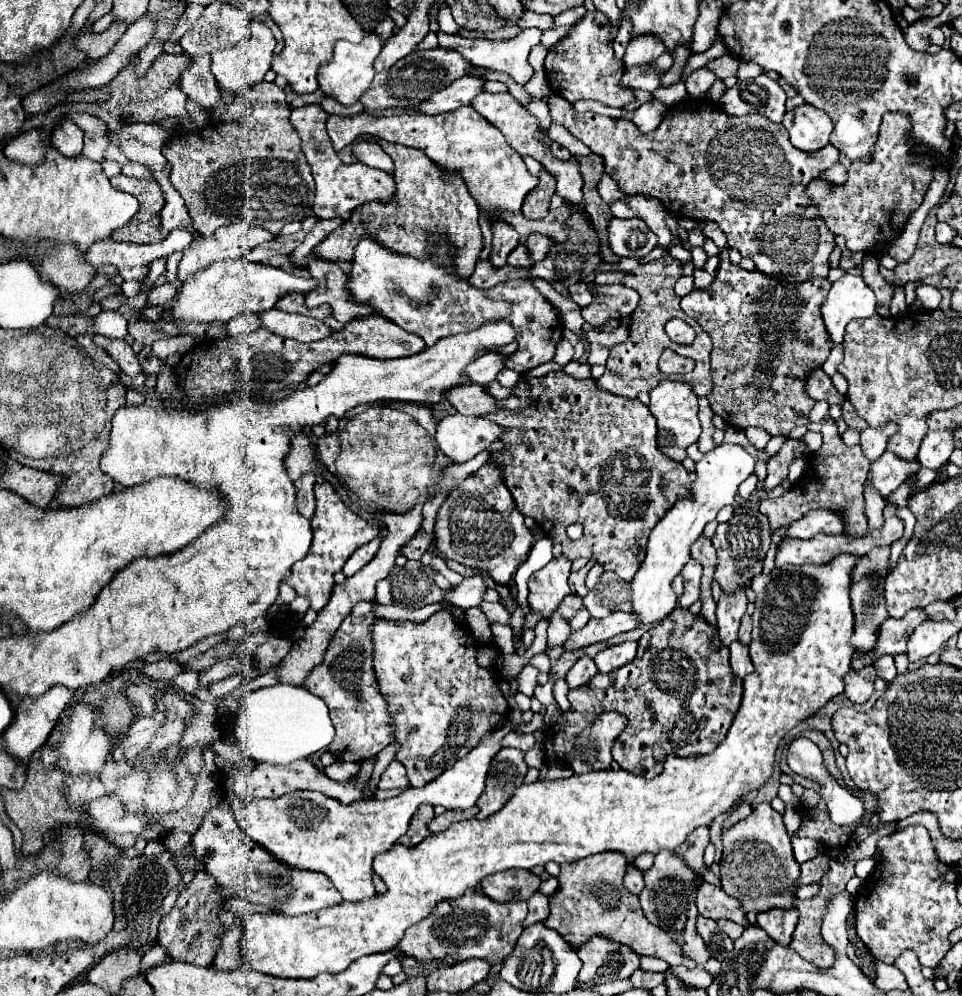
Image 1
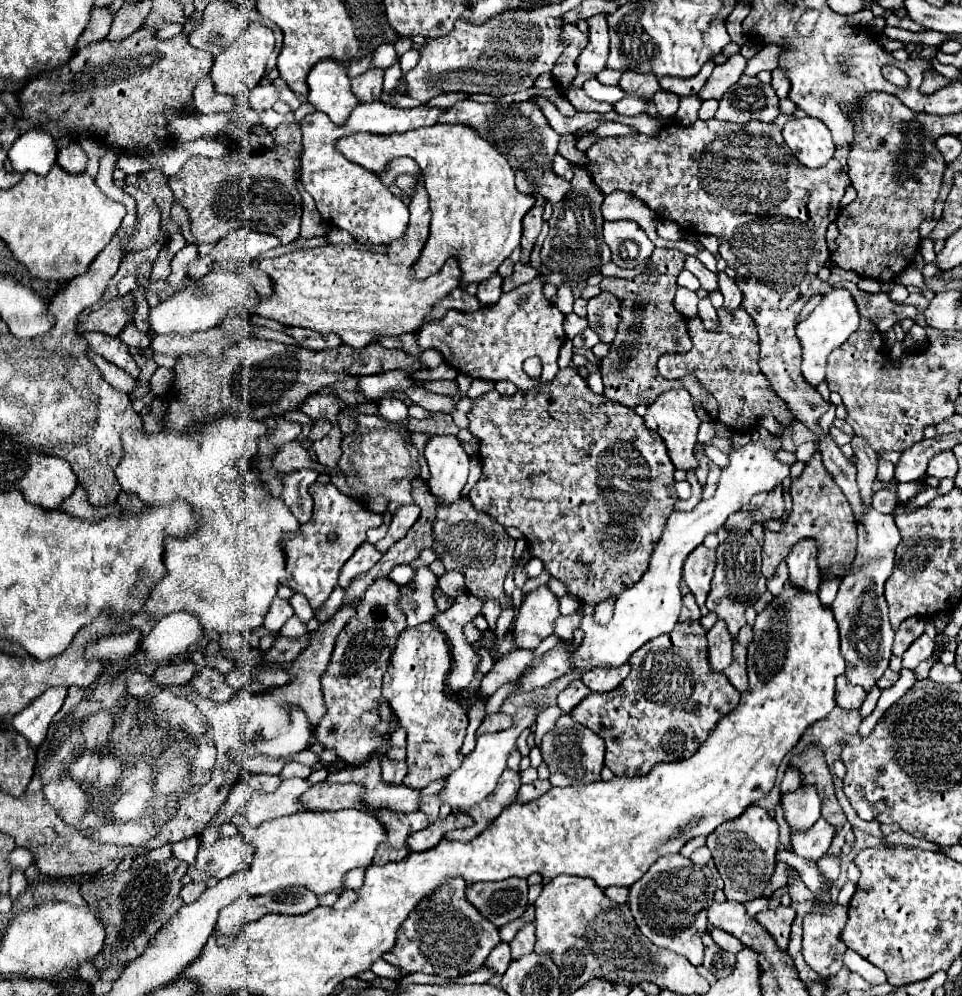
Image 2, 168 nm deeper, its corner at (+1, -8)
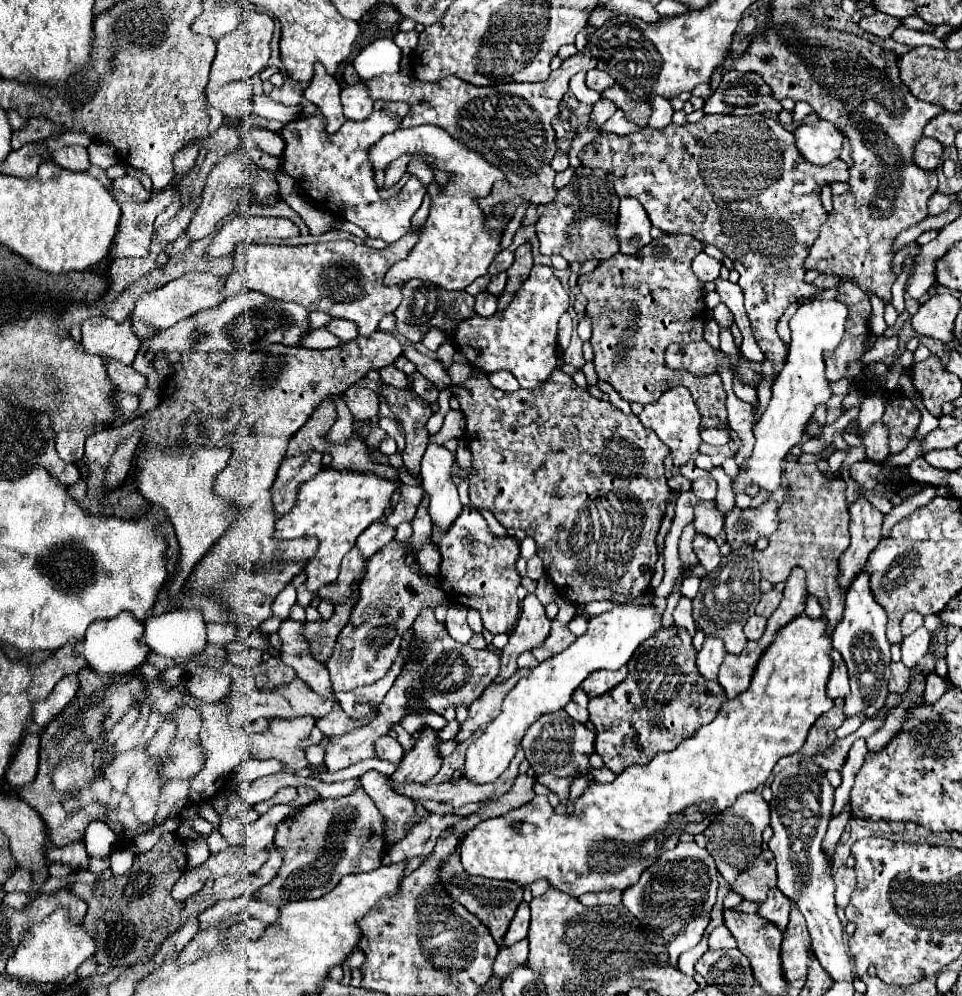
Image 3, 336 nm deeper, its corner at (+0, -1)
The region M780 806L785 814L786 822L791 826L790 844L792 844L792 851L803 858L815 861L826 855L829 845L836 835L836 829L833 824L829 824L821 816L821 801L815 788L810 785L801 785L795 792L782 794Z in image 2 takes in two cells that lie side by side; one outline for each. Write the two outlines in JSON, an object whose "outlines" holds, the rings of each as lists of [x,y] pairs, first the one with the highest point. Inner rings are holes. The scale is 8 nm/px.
{"outlines":[[[[801,785],[795,792],[782,794],[780,806],[786,822],[791,826],[791,833],[807,830],[822,817],[818,792],[810,785]]],[[[821,817],[807,830],[797,830],[790,835],[792,851],[803,858],[818,861],[820,857],[826,855],[836,835],[836,829],[833,824],[829,824]]]]}

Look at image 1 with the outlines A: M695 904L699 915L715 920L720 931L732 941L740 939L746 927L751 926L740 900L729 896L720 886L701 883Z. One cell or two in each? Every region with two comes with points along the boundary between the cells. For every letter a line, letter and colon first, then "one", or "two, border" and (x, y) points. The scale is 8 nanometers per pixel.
A: two, border (715, 920), (727, 918), (745, 928)

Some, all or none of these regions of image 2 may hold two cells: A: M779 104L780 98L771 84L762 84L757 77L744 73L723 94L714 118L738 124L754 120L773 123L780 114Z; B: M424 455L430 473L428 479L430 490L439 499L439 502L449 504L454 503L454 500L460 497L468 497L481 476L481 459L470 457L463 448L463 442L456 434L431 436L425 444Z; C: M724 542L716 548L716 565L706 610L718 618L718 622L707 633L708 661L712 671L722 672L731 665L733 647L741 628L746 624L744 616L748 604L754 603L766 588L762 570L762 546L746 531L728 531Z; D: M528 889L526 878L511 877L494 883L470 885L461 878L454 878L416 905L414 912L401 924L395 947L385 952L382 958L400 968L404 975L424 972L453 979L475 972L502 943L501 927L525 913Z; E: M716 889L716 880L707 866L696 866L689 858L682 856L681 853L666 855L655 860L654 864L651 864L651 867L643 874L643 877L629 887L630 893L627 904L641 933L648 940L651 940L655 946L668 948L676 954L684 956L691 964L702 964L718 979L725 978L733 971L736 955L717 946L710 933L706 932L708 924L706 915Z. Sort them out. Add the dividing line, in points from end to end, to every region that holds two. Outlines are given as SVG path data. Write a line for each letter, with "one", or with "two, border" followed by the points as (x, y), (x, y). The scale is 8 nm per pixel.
A: one
B: two, border (470, 457), (466, 482), (461, 490), (462, 496)
C: two, border (718, 619), (723, 621), (734, 640)
D: two, border (467, 884), (465, 897), (499, 929)
E: two, border (705, 931), (701, 935), (703, 944), (702, 963)

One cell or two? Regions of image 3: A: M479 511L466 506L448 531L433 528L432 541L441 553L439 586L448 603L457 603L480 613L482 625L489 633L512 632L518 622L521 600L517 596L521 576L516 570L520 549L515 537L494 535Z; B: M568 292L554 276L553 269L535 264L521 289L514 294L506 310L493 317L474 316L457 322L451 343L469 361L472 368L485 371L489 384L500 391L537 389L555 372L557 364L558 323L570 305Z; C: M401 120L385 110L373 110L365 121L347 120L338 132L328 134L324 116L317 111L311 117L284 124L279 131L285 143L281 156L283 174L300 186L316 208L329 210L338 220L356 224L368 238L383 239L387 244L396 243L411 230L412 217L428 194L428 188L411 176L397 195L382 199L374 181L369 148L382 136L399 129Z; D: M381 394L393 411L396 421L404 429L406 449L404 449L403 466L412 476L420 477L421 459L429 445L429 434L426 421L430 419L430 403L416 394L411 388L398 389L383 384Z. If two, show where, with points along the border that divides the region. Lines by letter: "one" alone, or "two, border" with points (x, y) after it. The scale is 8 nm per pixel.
A: one
B: two, border (488, 374), (496, 370), (507, 370), (515, 378), (520, 388)
C: one
D: one

